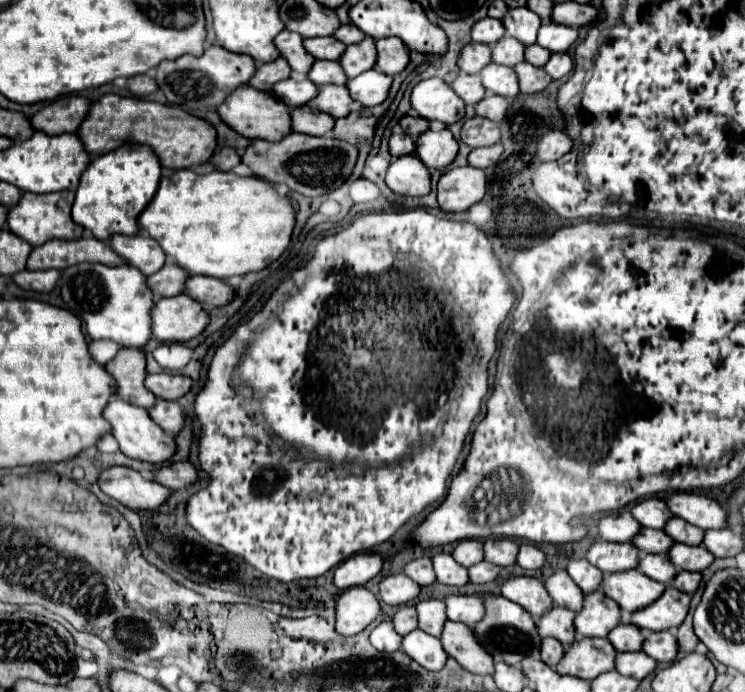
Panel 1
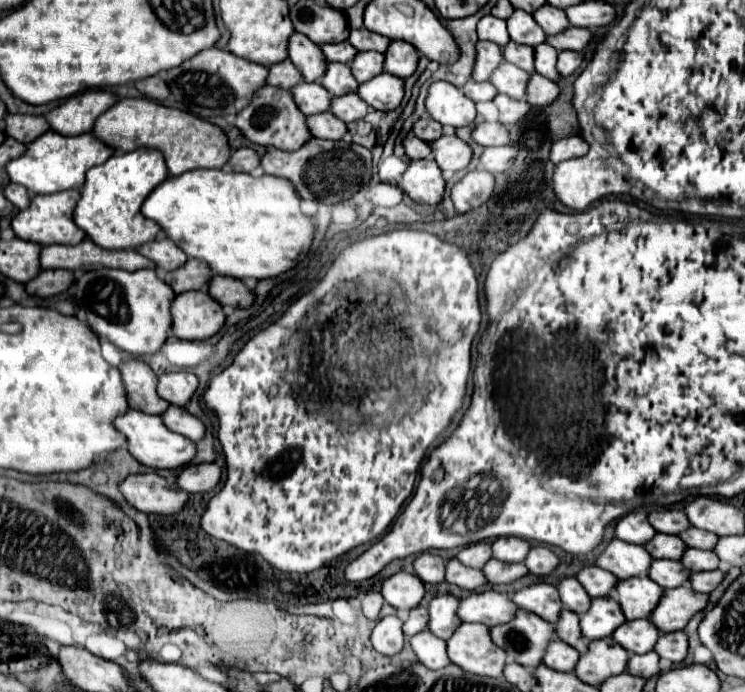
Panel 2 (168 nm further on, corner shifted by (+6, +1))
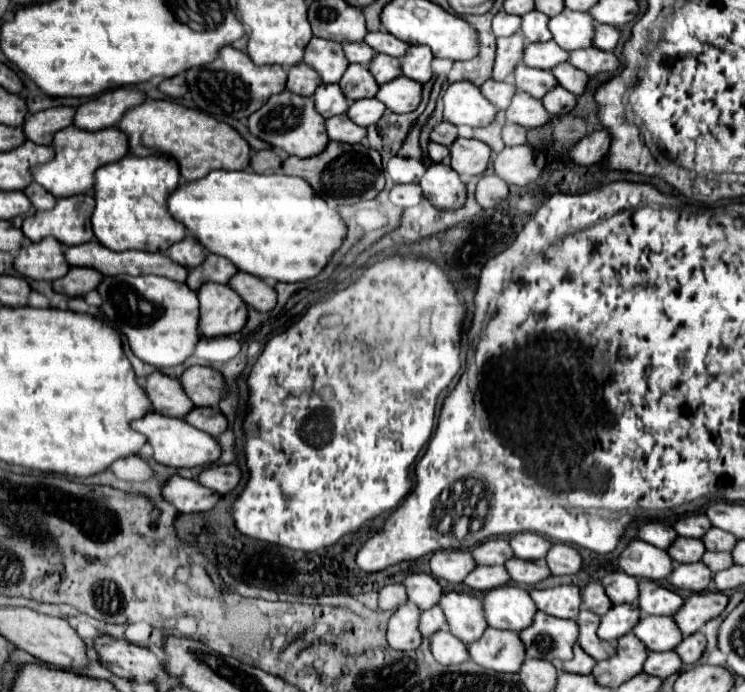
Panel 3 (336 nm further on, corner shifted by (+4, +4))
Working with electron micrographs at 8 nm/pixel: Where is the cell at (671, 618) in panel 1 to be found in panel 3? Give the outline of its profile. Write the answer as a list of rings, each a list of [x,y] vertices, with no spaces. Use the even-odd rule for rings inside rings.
[[[702,592],[702,594],[694,594],[690,596],[684,606],[674,614],[676,624],[680,626],[684,636],[690,636],[694,632],[698,632],[708,620],[718,618],[724,608],[728,606],[728,594],[724,592]]]

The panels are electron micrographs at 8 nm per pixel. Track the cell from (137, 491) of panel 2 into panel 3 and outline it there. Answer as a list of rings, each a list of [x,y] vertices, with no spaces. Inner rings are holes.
[[[172,476],[168,484],[162,488],[162,496],[180,512],[212,510],[216,502],[222,498],[218,492],[198,484],[196,480],[188,480],[182,476]]]

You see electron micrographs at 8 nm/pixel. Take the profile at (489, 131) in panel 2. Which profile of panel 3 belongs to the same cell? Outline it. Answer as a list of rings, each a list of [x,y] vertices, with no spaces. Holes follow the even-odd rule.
[[[508,122],[504,126],[504,130],[502,130],[502,136],[504,136],[506,146],[526,144],[526,134],[528,134],[528,130],[524,126],[518,126],[518,124],[512,124],[512,122]]]

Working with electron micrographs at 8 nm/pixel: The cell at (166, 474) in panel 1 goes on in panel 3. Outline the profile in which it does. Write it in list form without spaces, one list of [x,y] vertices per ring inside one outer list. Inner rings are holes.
[[[212,464],[202,470],[202,474],[198,476],[198,482],[212,488],[214,492],[228,494],[238,486],[240,478],[242,478],[242,472],[236,464],[228,464],[228,466]]]

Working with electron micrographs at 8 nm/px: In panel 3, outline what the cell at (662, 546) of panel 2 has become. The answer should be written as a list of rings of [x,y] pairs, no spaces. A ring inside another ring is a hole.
[[[678,538],[672,544],[672,548],[668,550],[668,554],[672,556],[672,560],[678,562],[678,564],[700,562],[704,552],[706,552],[704,542],[702,540],[696,540],[696,538]]]

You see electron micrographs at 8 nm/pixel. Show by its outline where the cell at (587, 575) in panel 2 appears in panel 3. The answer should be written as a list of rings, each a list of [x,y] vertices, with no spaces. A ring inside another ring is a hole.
[[[610,572],[602,578],[602,586],[616,604],[634,604],[638,598],[638,580],[626,572]]]

